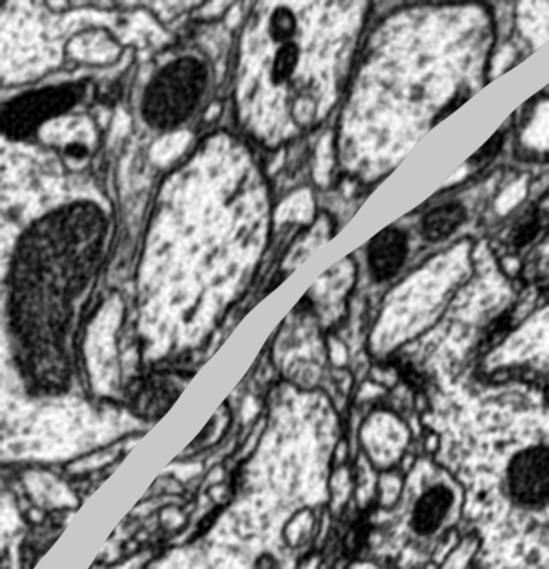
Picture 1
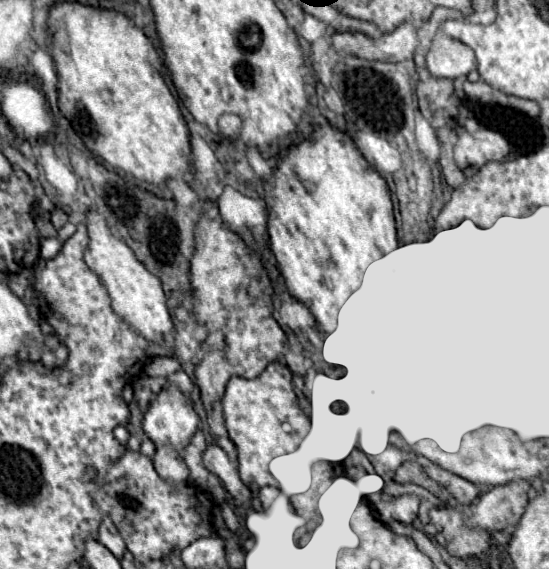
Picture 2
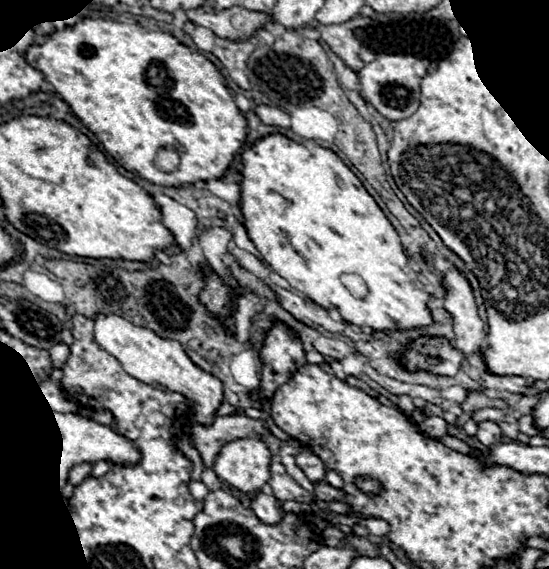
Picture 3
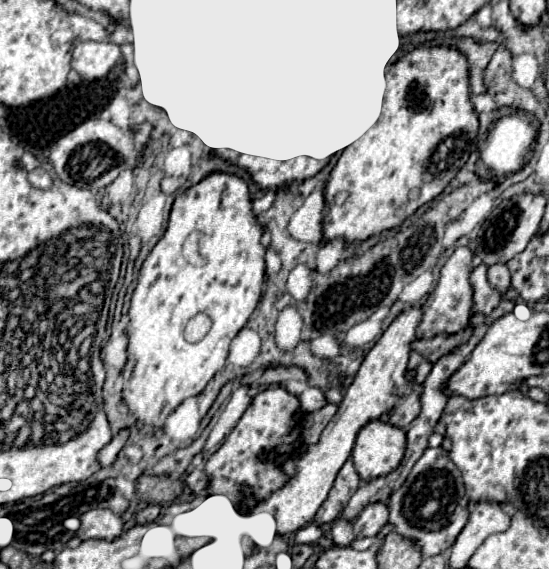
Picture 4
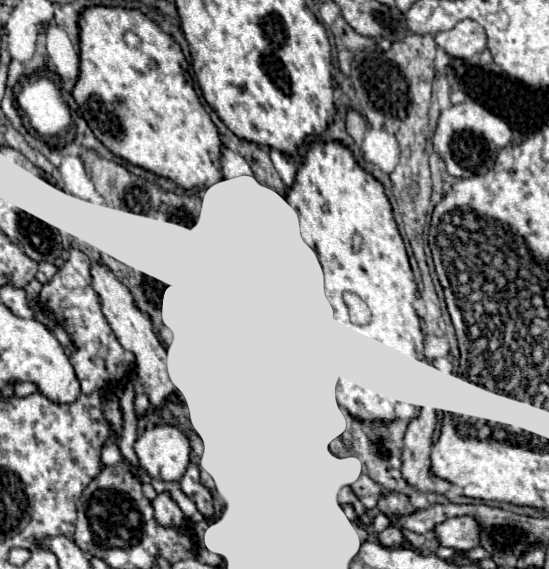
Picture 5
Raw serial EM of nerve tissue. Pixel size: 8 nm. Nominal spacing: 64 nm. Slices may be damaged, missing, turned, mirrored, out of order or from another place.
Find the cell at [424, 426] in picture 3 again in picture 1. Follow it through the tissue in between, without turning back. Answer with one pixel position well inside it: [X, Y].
[220, 494]

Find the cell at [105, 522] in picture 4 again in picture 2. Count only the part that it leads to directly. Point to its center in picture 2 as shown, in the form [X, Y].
[502, 507]

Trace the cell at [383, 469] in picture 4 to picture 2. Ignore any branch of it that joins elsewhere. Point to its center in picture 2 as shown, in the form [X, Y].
[171, 421]

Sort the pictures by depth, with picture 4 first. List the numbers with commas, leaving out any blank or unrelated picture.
4, 5, 3, 1, 2

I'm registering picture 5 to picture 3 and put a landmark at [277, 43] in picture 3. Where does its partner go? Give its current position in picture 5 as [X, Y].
[391, 45]

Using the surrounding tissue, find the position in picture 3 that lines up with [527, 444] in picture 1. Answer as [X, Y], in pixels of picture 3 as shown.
[110, 536]

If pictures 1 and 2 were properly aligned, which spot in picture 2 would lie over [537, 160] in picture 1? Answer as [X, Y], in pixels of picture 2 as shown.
[36, 145]

